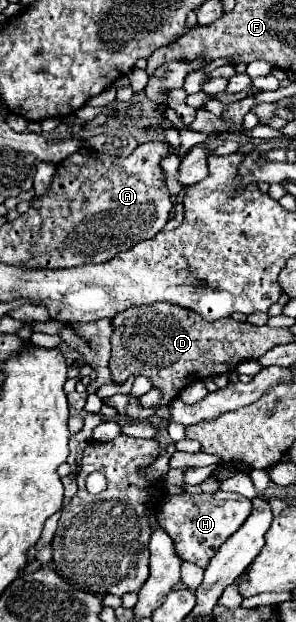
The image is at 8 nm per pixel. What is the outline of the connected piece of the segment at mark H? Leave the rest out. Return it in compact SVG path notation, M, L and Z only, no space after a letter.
M217 491L211 495L167 495L157 511L159 525L167 531L167 535L175 543L175 551L181 557L181 561L197 563L199 567L207 567L209 561L215 557L217 549L245 523L245 519L251 513L251 501L237 493L225 493Z

